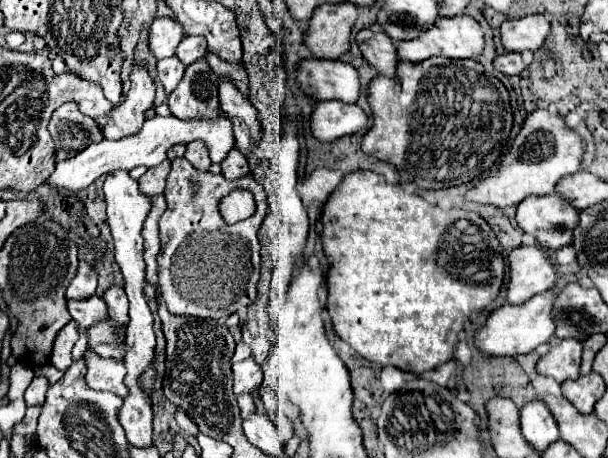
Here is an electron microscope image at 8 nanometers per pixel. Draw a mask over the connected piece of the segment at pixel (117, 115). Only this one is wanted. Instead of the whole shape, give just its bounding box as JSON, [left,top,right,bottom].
[103,64,155,140]

